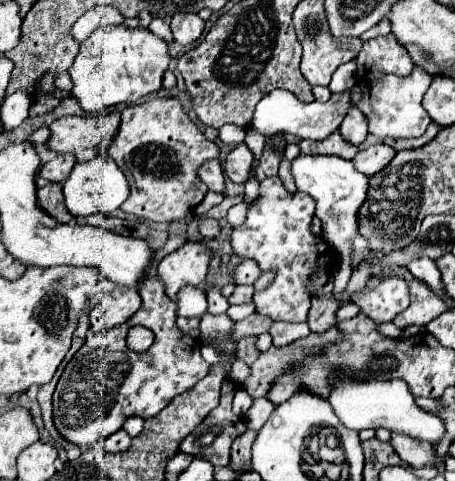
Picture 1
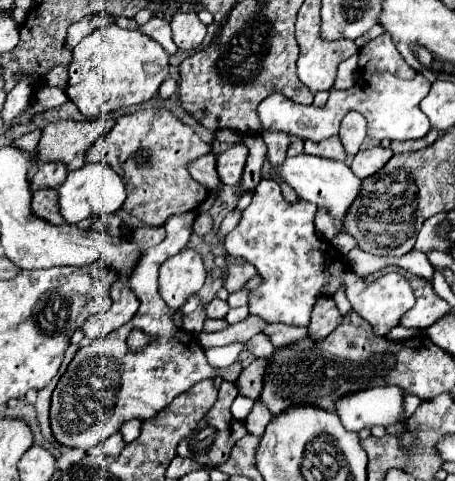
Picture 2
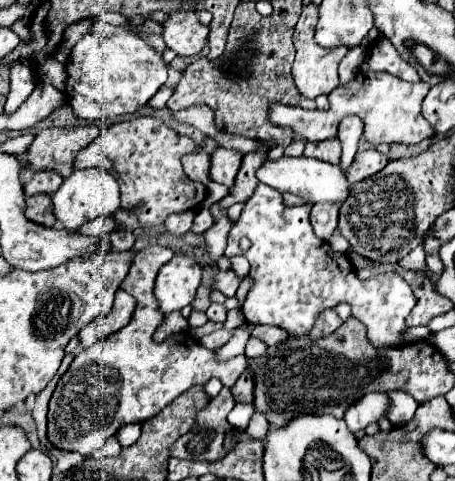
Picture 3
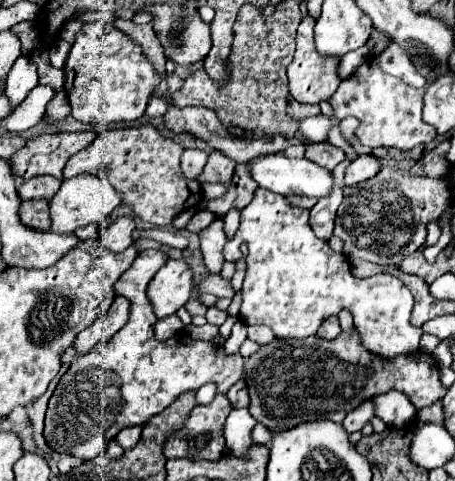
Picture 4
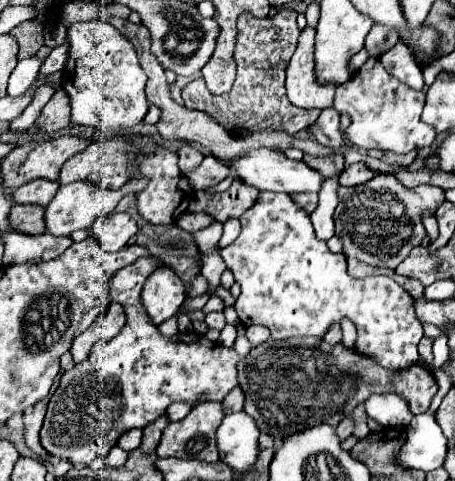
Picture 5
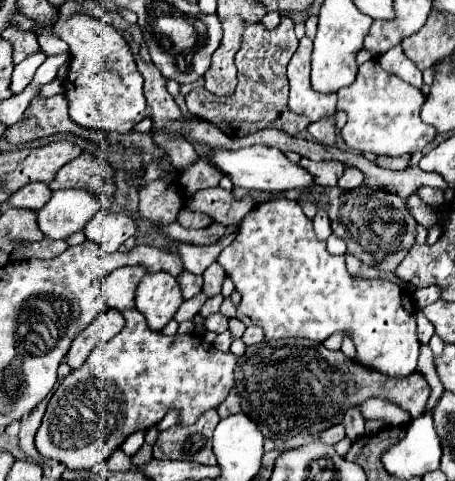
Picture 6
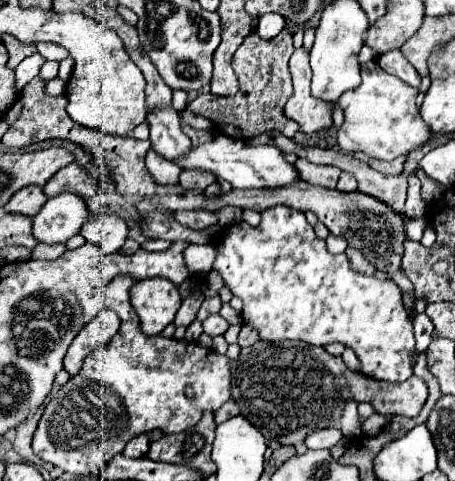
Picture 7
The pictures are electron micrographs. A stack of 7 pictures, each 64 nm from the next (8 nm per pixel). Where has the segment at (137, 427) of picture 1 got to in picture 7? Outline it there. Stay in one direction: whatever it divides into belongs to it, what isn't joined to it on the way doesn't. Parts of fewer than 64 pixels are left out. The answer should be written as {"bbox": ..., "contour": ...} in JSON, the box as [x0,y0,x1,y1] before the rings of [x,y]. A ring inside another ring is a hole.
{"bbox":[122,434,150,458],"contour":[[[140,434],[140,436],[132,438],[132,440],[126,444],[126,448],[124,448],[122,454],[128,456],[128,458],[142,458],[142,456],[146,456],[148,448],[150,448],[148,436],[146,436],[146,434]]]}

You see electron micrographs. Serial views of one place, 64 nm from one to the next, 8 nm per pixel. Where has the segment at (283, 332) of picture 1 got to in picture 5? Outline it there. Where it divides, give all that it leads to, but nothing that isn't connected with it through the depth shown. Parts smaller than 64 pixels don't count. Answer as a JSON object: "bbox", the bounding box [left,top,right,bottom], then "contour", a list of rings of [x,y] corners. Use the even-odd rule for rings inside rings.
{"bbox":[244,326,270,346],"contour":[[[248,326],[246,332],[244,332],[244,336],[248,338],[248,342],[250,342],[252,346],[256,346],[256,344],[264,342],[266,338],[270,338],[270,332],[268,332],[268,328],[264,328],[264,326]]]}

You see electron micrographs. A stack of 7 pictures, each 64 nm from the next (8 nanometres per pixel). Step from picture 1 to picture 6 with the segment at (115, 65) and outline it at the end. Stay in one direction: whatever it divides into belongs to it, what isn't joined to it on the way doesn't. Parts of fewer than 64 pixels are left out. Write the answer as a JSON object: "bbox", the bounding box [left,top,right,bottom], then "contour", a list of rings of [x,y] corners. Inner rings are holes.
{"bbox":[52,14,146,134],"contour":[[[74,14],[56,18],[52,22],[52,32],[70,46],[70,70],[64,80],[64,94],[70,102],[70,118],[76,124],[124,134],[146,118],[146,100],[142,92],[144,78],[132,60],[126,40],[112,26],[102,24],[102,20],[94,16]]]}

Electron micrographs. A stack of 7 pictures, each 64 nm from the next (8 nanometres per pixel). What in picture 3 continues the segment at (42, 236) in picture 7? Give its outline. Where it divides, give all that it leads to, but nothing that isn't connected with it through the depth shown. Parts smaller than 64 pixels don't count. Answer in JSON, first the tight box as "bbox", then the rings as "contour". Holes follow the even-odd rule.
{"bbox":[52,168,120,230],"contour":[[[98,168],[92,170],[78,170],[72,172],[68,178],[64,178],[62,186],[56,194],[52,194],[54,204],[54,216],[58,228],[78,230],[84,222],[100,218],[100,216],[112,216],[116,208],[120,208],[120,190],[116,180],[110,174],[100,172]]]}

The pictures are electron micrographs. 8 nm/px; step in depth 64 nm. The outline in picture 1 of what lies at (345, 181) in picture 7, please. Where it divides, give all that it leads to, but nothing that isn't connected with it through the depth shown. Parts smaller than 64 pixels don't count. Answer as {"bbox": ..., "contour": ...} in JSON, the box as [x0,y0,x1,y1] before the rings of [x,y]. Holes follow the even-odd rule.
{"bbox":[352,144,396,176],"contour":[[[376,144],[376,146],[368,146],[366,150],[358,152],[354,156],[352,164],[358,172],[364,172],[366,176],[374,176],[394,158],[394,154],[396,154],[394,148],[390,148],[386,144]]]}

